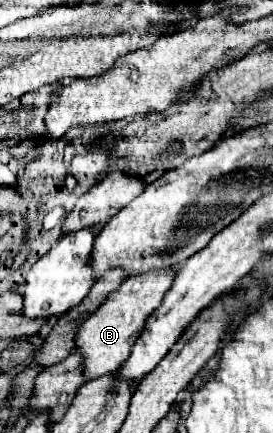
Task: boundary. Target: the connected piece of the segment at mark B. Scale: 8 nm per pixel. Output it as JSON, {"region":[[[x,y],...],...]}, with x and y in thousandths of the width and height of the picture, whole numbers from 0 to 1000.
{"region":[[[619,621],[597,630],[531,630],[524,640],[465,640],[414,677],[392,681],[377,704],[355,709],[289,755],[275,774],[275,806],[297,815],[297,843],[311,880],[363,875],[377,866],[414,861],[480,815],[480,797],[495,778],[524,764],[524,741],[546,723],[568,718],[568,704],[597,691],[597,677],[626,663],[626,640],[641,640],[648,621]]]}

